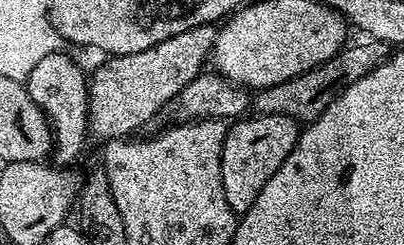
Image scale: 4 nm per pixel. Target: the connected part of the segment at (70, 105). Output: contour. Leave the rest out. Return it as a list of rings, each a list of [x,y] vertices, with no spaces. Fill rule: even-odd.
[[[58,51],[39,59],[35,63],[31,75],[24,82],[25,90],[39,103],[39,107],[49,119],[53,127],[53,152],[52,160],[58,166],[69,167],[73,160],[81,153],[87,138],[87,126],[89,124],[89,83],[87,73],[77,66],[73,57],[68,57],[65,51]]]

